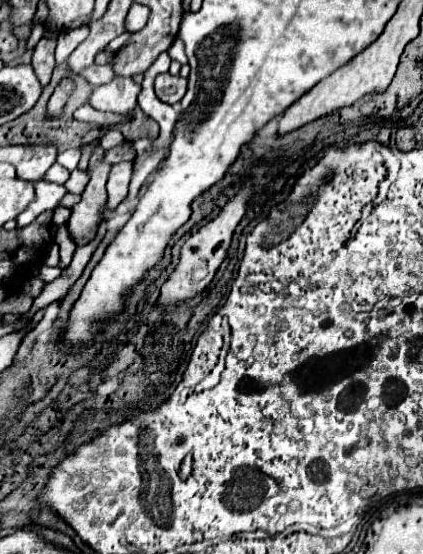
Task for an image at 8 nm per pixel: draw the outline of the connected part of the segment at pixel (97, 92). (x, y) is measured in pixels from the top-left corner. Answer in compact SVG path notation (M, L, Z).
M117 76L103 86L95 86L93 94L89 96L89 104L101 112L127 114L133 112L133 108L137 106L139 90L141 88L133 82L133 78Z

